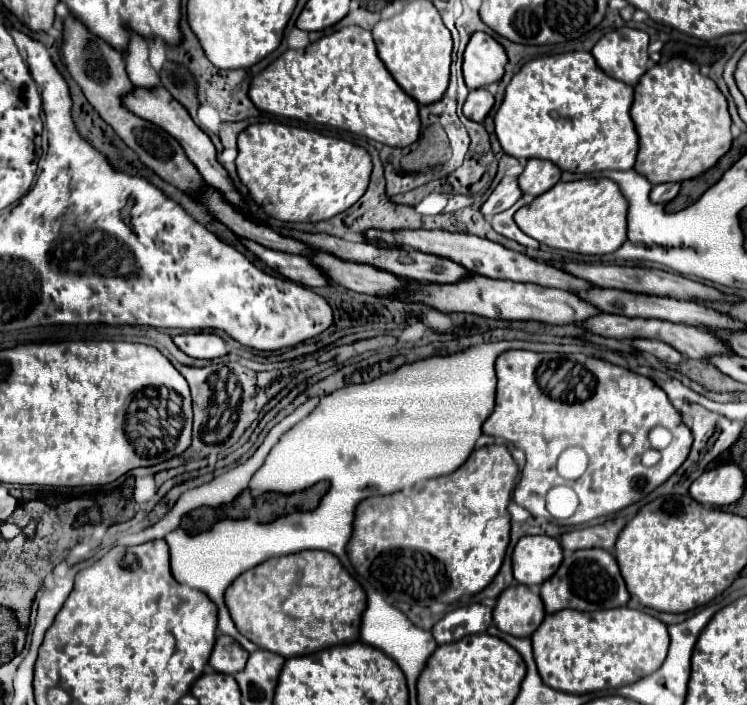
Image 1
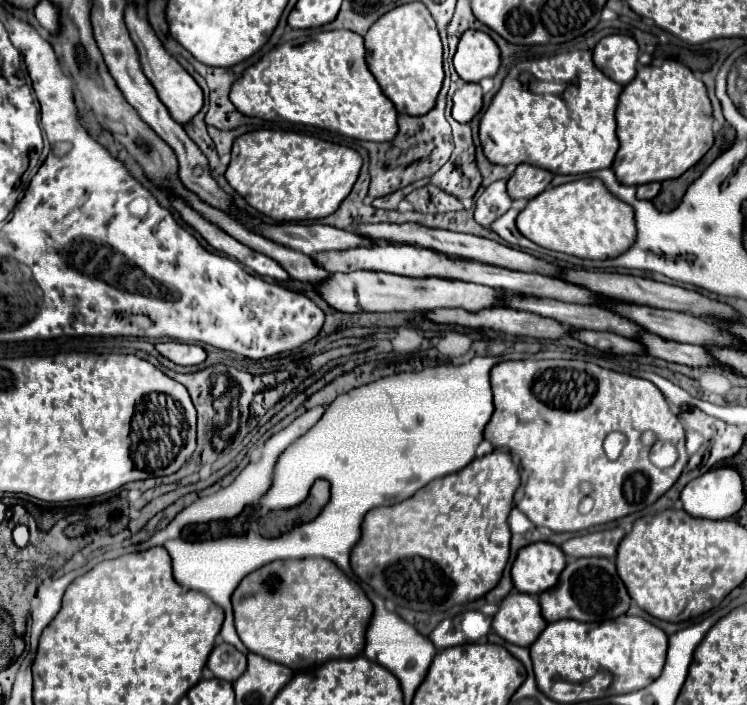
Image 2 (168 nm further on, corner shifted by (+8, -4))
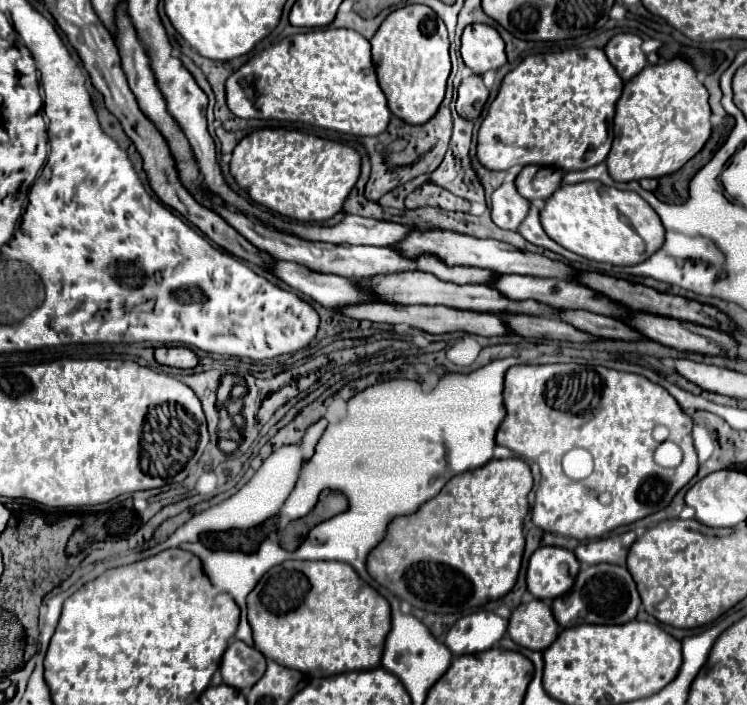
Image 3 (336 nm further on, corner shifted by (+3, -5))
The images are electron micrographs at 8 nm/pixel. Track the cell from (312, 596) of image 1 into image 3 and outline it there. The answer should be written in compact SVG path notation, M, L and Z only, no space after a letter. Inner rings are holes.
M285 561L269 569L247 597L247 617L253 629L255 649L267 659L311 677L377 667L381 663L385 635L391 627L387 599L367 585L351 565L339 561Z

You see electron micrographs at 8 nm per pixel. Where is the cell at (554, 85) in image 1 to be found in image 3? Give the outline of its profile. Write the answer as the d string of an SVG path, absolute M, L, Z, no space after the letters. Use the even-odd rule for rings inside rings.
M569 49L569 51L561 51L561 53L541 53L541 55L529 55L525 57L513 71L509 71L501 83L499 95L495 97L495 101L489 105L487 109L487 117L483 119L481 127L479 127L479 137L477 137L477 157L479 161L493 171L505 171L513 165L541 165L541 167L555 167L561 171L581 171L581 169L589 169L593 165L599 165L605 161L605 157L611 151L611 143L613 143L613 117L615 117L615 103L621 97L623 91L623 81L617 75L617 71L611 67L609 59L605 57L603 49Z

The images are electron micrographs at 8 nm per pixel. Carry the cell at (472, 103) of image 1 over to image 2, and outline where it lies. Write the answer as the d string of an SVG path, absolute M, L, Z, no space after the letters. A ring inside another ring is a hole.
M464 82L452 96L452 116L456 122L470 122L482 108L480 84Z

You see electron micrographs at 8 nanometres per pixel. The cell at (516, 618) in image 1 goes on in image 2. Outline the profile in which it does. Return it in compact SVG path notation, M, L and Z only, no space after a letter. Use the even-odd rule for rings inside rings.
M512 590L500 604L498 614L492 620L494 632L510 644L532 646L540 632L548 626L542 618L536 596Z

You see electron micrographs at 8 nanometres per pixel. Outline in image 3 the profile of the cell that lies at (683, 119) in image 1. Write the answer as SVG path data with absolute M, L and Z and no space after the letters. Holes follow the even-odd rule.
M671 59L663 65L647 65L637 77L625 83L623 95L617 101L613 147L605 159L609 175L615 181L627 183L679 171L711 137L707 99L705 85L699 83L695 69L687 61Z

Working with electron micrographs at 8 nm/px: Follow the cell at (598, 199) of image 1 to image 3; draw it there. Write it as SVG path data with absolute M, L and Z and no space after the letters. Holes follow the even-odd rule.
M599 181L561 185L539 213L545 233L561 247L601 263L635 265L663 245L663 225L657 213L633 191L619 191Z

